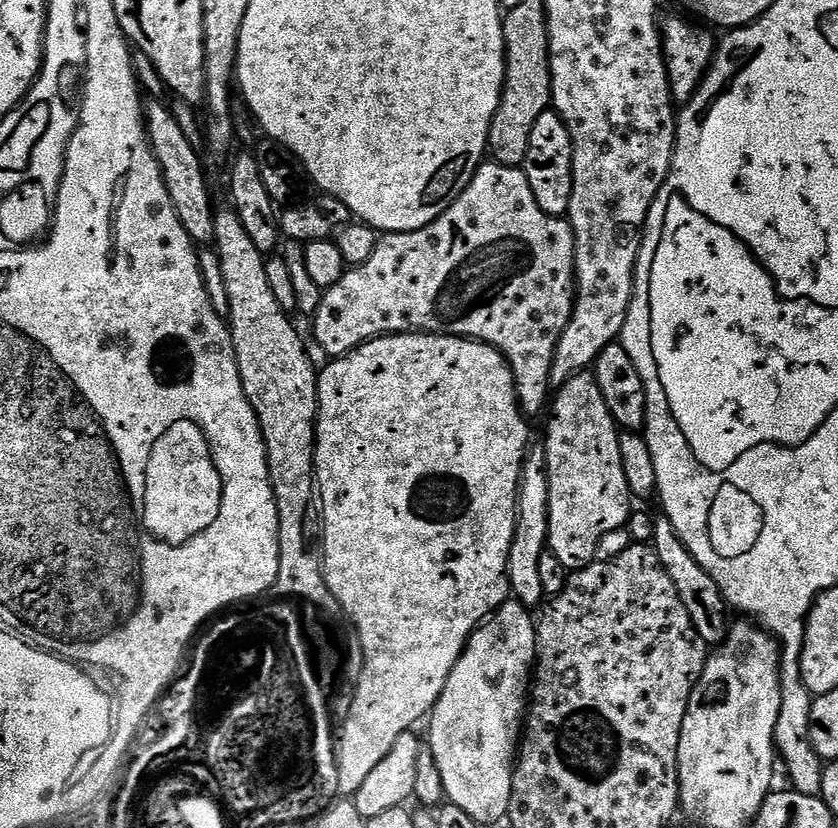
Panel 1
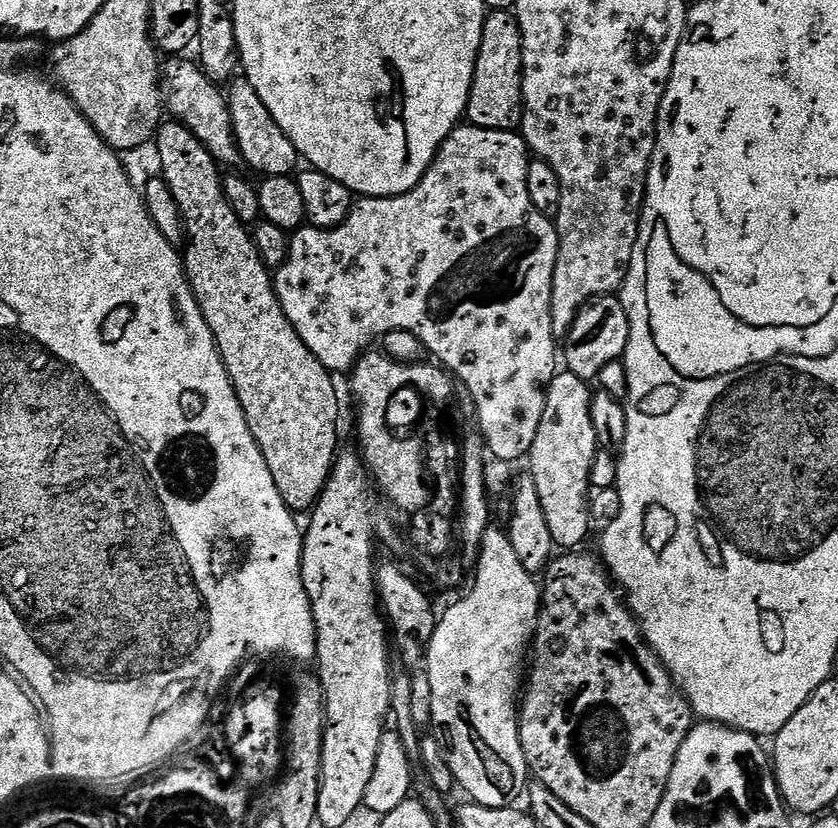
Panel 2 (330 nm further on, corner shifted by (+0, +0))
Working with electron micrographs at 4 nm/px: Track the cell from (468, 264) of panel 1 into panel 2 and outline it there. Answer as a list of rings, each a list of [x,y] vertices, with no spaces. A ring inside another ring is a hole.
[[[458,126],[444,139],[432,165],[426,174],[408,192],[397,196],[365,196],[353,203],[350,214],[336,228],[313,228],[305,226],[291,233],[288,242],[288,256],[280,268],[275,269],[274,283],[276,297],[294,326],[298,338],[306,342],[306,350],[326,366],[333,374],[351,373],[356,361],[373,347],[379,336],[387,332],[396,332],[401,328],[409,332],[416,340],[421,340],[450,371],[451,375],[464,383],[466,391],[472,395],[472,404],[476,407],[476,416],[480,419],[479,435],[487,451],[500,460],[520,460],[529,455],[534,446],[534,437],[538,434],[538,422],[542,422],[542,410],[546,406],[548,384],[558,371],[558,337],[550,326],[550,294],[554,282],[554,266],[558,262],[560,239],[556,225],[549,217],[542,215],[530,202],[530,190],[526,190],[526,170],[530,163],[530,149],[519,131],[503,132],[486,130],[471,126]]]

